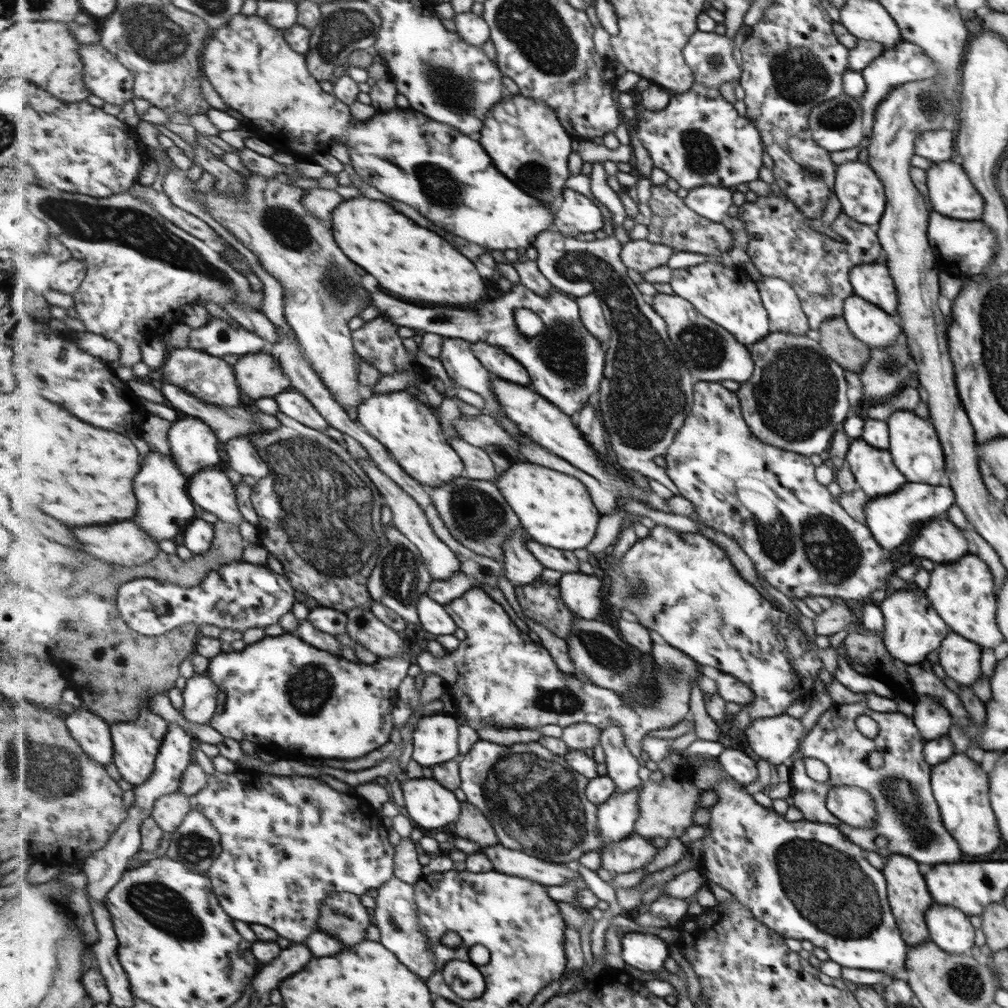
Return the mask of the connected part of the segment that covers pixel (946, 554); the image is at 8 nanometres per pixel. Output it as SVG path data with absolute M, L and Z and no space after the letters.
M947 518L927 521L913 540L911 552L933 564L953 563L969 553L961 530Z

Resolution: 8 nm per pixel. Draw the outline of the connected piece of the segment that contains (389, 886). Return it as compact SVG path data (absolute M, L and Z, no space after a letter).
M395 876L377 890L376 901L378 905L374 908L374 924L380 930L380 941L391 952L394 952L401 962L409 964L409 968L413 968L413 972L417 972L419 976L429 980L437 970L436 956L430 949L428 936L418 925L420 920L418 920L414 885L403 882Z

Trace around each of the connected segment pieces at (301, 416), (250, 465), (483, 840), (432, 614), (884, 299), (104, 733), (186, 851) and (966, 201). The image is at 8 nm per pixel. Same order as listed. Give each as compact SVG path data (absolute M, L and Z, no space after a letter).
M295 388L278 394L275 396L275 400L279 403L281 412L301 421L301 424L309 425L309 428L325 432L330 426L327 419L313 406L313 403Z
M250 435L238 436L225 443L230 468L241 475L254 476L258 479L270 476L269 465L261 458Z
M462 802L462 812L460 818L452 825L452 829L457 832L457 836L469 838L477 844L485 846L495 846L499 842L491 821L488 816L484 815L479 808L469 804L469 802Z
M424 595L419 601L417 606L418 613L420 614L420 622L422 628L427 632L436 635L455 634L458 625L455 619L445 611L445 605L429 599L429 596Z
M867 263L851 267L848 276L853 276L852 294L877 306L899 324L896 308L899 306L899 294L893 284L888 268L880 263Z
M78 708L66 717L66 724L73 738L93 760L103 765L114 762L116 748L112 739L112 725L104 718Z
M191 810L173 833L166 852L191 870L205 874L221 854L221 835L211 820L198 810Z
M952 161L932 163L926 174L927 200L935 212L955 220L979 220L983 200L965 176L961 165Z

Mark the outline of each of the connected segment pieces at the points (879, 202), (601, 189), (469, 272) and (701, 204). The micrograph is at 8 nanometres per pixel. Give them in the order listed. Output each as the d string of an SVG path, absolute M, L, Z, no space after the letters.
M858 160L836 166L834 194L840 202L840 210L859 224L876 227L884 211L885 197L881 181L869 165Z
M595 162L592 164L593 172L590 174L592 194L613 212L613 223L615 226L621 226L630 217L625 212L623 200L621 200L621 196L617 194L617 191L607 184L607 172L605 172L603 163Z
M359 196L353 200L346 200L334 212L332 228L333 236L340 247L349 252L349 258L363 266L369 274L373 274L383 288L391 290L393 294L399 294L403 298L409 298L413 302L423 304L451 304L451 306L475 306L485 300L487 296L487 284L475 264L463 256L453 244L449 244L445 238L437 236L429 228L419 226L411 218L403 216L395 208L391 208L385 202Z
M703 185L687 191L682 199L694 213L720 223L732 213L731 194L725 187Z

